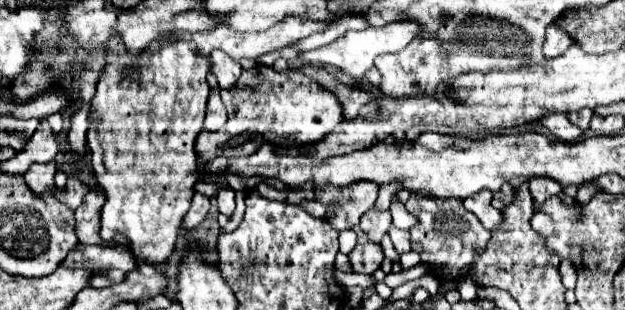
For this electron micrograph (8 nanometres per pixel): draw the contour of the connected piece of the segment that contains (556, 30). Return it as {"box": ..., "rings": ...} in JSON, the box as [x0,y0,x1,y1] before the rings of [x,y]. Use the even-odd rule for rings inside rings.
{"box":[544,23,572,59],"rings":[[[554,23],[546,27],[544,55],[546,55],[548,59],[550,59],[550,57],[558,57],[558,55],[562,55],[570,45],[572,45],[572,39],[570,39],[560,27],[554,27]]]}

